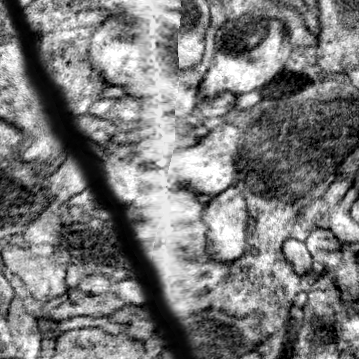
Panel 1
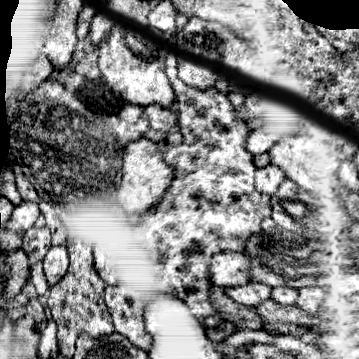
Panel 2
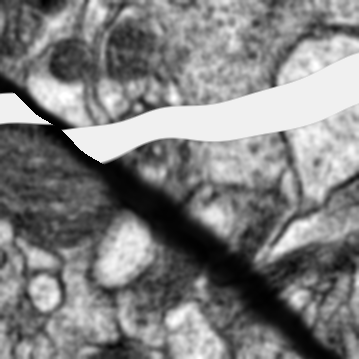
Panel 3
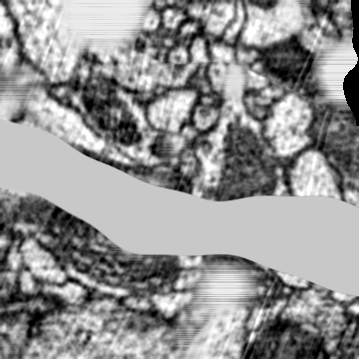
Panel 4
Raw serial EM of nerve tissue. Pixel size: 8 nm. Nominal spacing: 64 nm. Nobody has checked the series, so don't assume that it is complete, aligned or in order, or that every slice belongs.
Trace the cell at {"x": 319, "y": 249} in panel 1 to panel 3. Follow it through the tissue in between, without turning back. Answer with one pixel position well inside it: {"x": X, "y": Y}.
{"x": 12, "y": 268}

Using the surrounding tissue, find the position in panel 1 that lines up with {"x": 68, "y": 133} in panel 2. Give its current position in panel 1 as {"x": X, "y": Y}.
{"x": 312, "y": 115}

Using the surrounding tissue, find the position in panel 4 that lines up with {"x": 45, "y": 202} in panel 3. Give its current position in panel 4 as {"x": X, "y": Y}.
{"x": 358, "y": 137}

